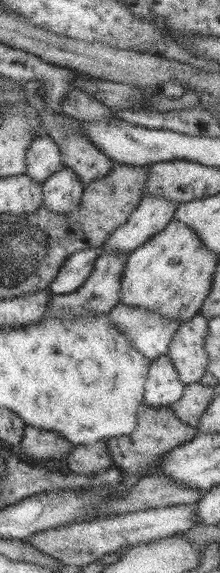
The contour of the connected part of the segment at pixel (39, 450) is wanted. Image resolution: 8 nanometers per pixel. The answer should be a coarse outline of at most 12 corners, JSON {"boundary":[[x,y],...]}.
{"boundary":[[27,426],[20,442],[34,458],[67,458],[64,436]]}

